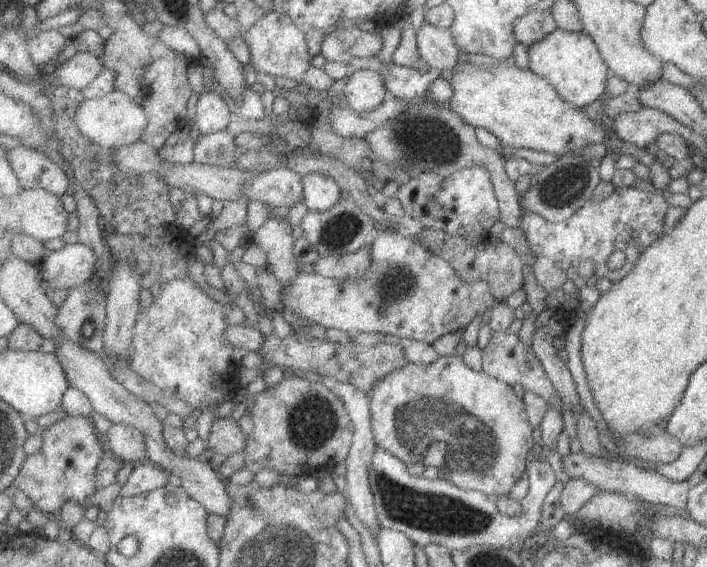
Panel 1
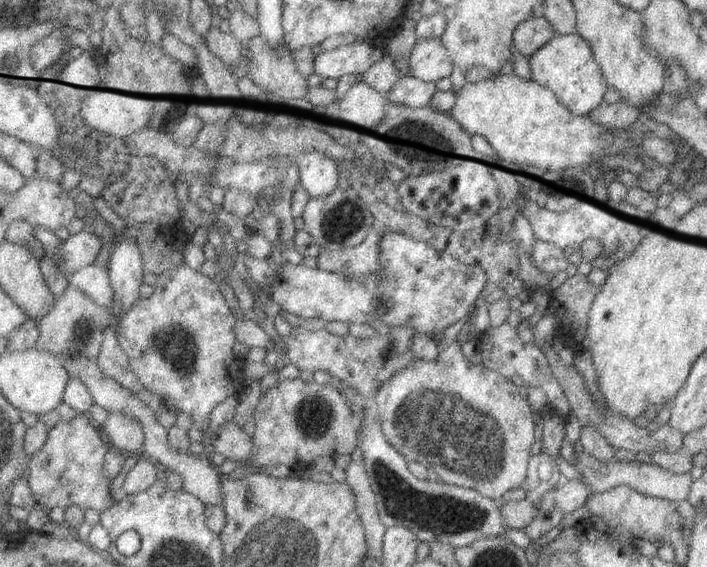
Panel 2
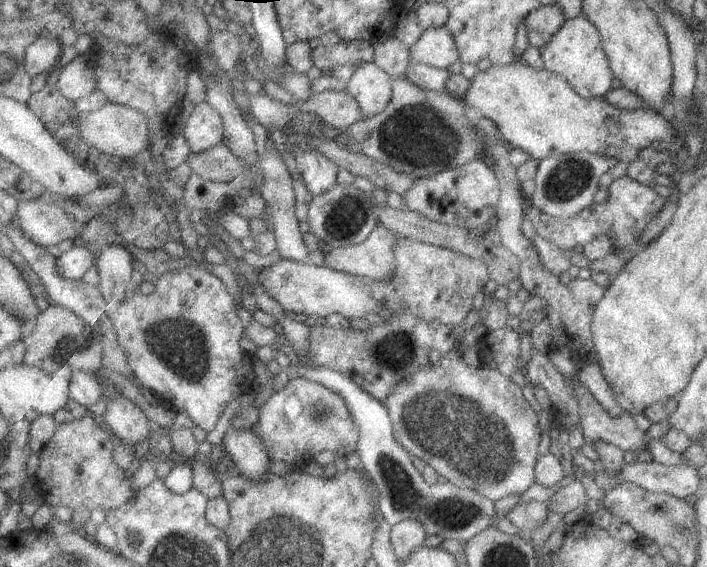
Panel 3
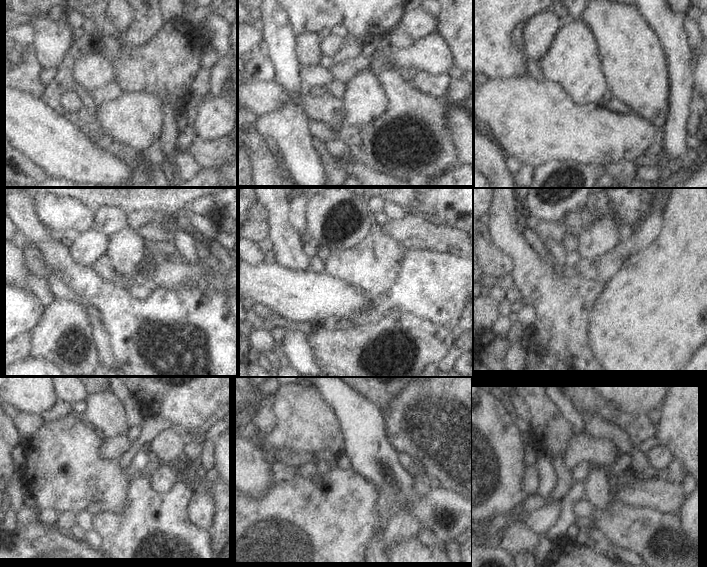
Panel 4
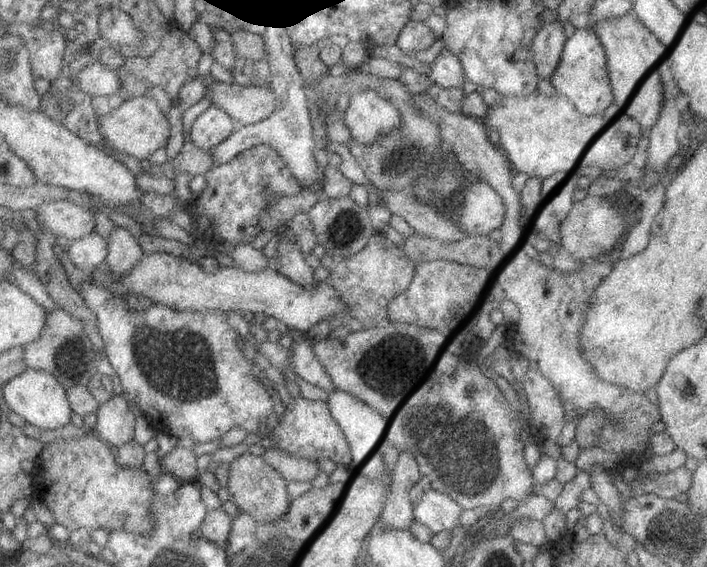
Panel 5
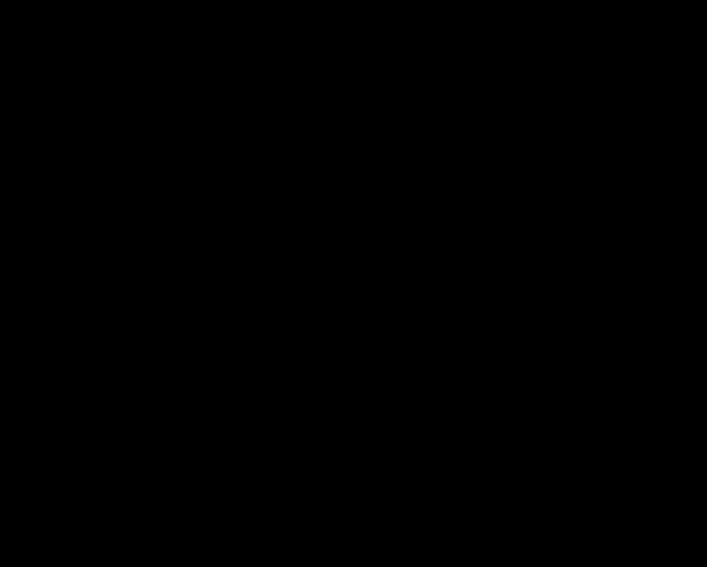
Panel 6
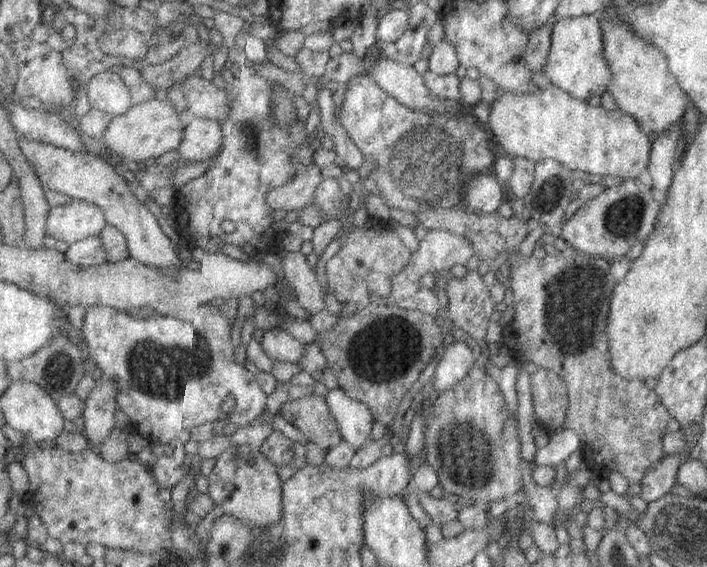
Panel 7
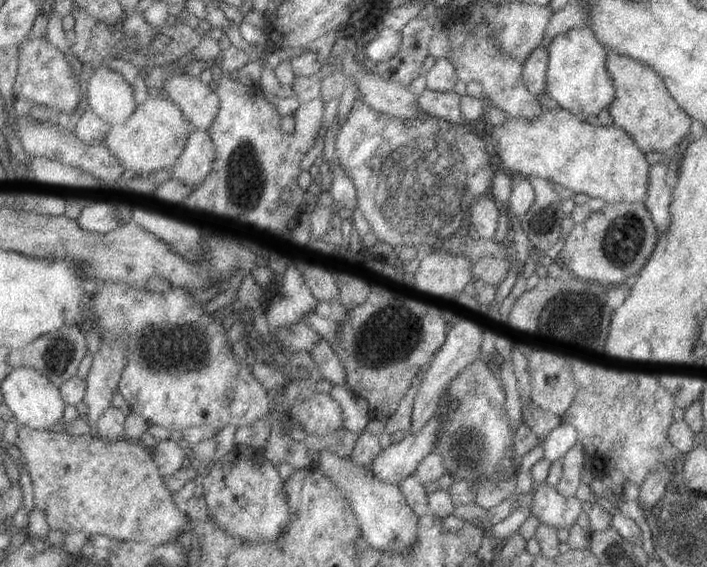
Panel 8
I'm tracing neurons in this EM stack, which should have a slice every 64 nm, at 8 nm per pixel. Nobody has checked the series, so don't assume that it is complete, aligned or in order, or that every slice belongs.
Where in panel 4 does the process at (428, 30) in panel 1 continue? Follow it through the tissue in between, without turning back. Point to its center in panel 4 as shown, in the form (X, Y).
(432, 54)

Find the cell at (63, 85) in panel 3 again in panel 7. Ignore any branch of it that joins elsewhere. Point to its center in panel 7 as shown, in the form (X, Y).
(108, 92)

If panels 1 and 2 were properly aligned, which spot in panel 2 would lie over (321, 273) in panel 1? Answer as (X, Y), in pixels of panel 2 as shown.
(322, 267)

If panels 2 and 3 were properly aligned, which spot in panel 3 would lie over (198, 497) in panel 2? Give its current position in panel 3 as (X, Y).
(204, 494)

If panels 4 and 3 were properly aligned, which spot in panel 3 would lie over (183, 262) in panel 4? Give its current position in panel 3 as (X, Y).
(184, 258)

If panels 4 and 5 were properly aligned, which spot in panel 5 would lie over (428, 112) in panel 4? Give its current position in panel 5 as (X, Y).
(437, 125)

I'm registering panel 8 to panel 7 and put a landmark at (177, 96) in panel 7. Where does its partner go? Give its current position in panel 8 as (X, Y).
(175, 102)

